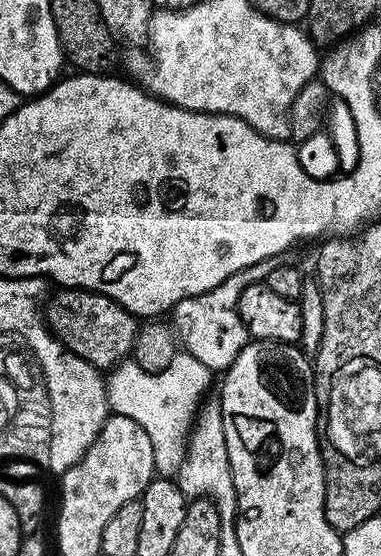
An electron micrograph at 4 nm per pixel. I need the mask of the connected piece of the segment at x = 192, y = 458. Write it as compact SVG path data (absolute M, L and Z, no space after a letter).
M201 405L186 442L186 453L178 471L178 485L186 496L207 496L216 503L221 523L235 523L238 517L236 489L232 483L232 470L228 466L228 449L224 439L224 421L219 405Z

